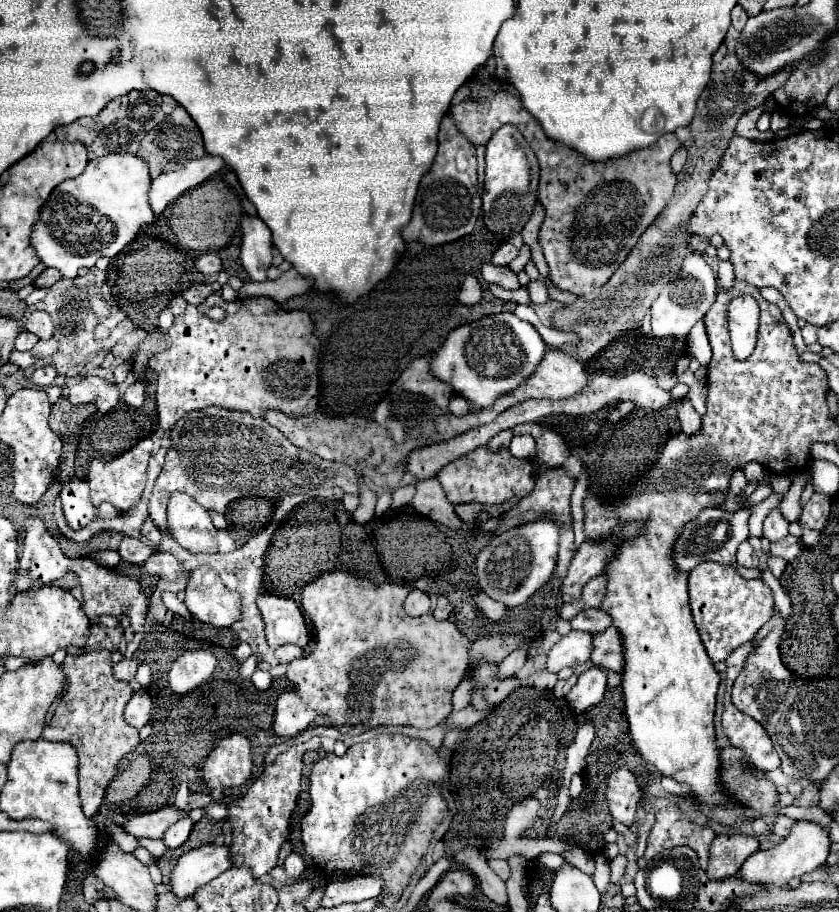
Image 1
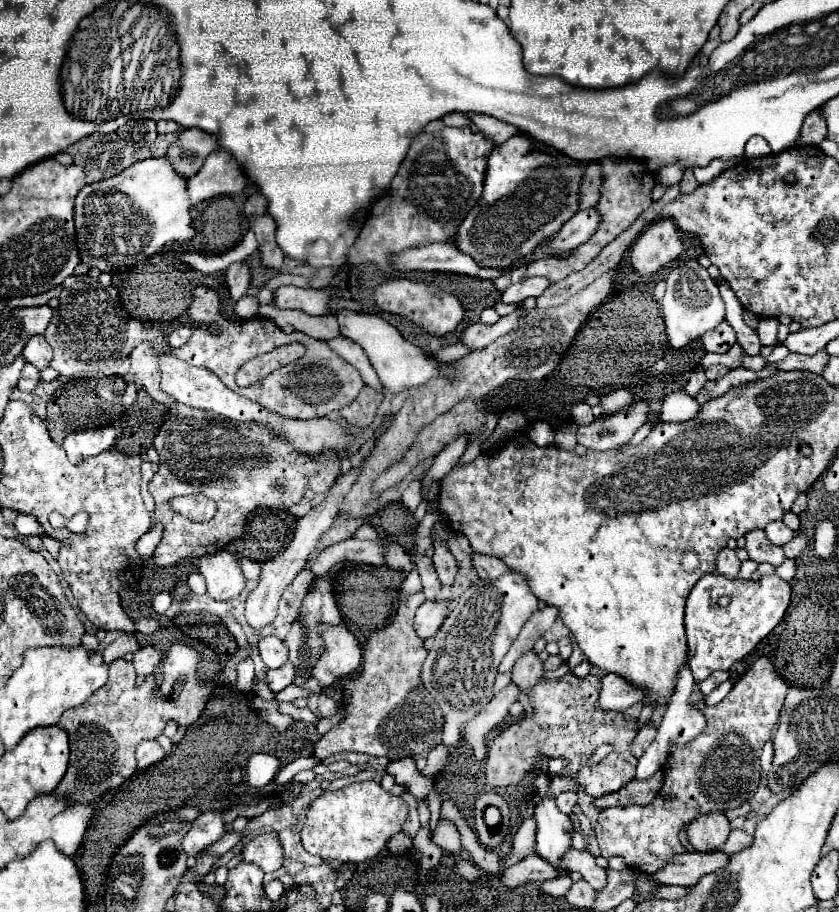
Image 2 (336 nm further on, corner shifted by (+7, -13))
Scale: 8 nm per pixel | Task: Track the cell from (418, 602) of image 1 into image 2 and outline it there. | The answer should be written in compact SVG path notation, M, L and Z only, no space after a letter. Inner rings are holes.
M449 599L443 601L425 601L415 615L415 631L417 635L425 641L429 637L433 637L437 633L437 629L441 627L447 609L449 609Z

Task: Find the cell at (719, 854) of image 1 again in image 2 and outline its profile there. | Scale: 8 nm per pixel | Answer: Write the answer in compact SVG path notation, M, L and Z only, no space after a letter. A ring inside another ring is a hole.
M705 813L687 823L687 839L697 851L713 851L727 839L731 827L723 813Z

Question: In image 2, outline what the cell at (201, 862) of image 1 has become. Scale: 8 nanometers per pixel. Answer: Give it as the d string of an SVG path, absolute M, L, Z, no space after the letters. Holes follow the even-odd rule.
M265 833L249 841L243 849L243 859L257 863L265 873L275 873L283 865L283 847L277 833Z

